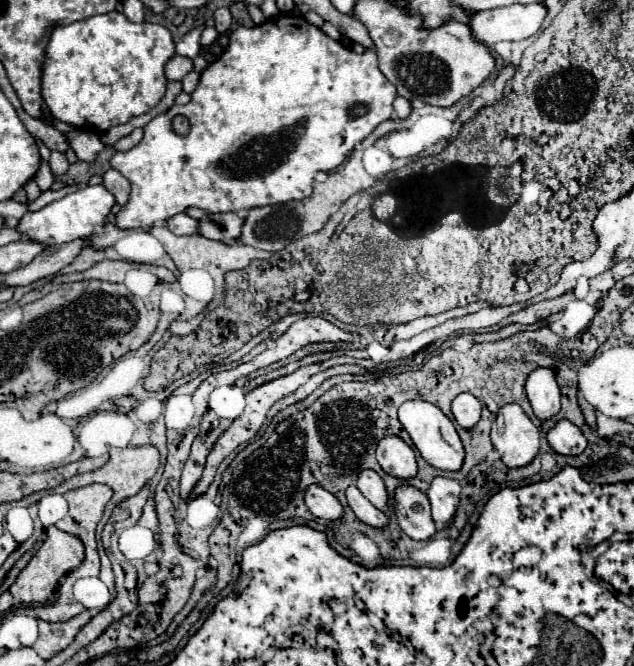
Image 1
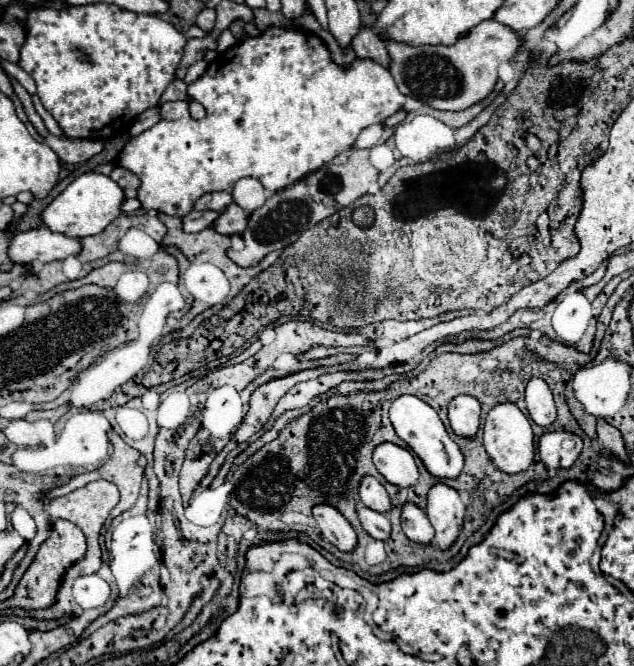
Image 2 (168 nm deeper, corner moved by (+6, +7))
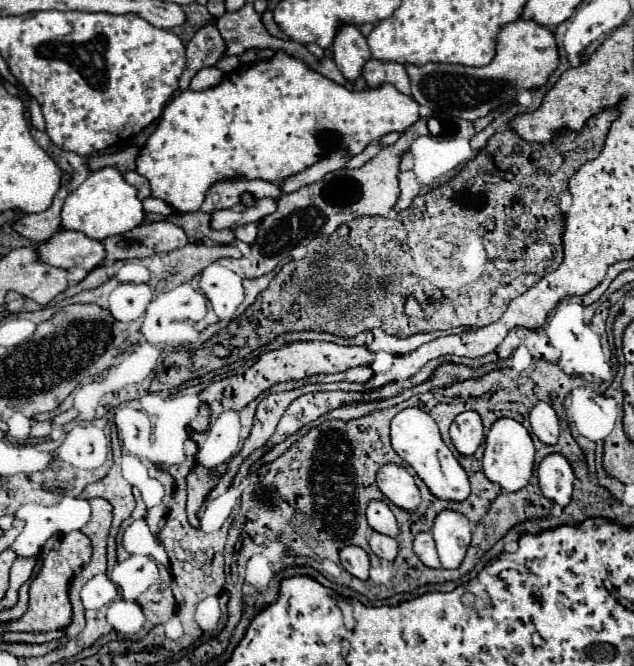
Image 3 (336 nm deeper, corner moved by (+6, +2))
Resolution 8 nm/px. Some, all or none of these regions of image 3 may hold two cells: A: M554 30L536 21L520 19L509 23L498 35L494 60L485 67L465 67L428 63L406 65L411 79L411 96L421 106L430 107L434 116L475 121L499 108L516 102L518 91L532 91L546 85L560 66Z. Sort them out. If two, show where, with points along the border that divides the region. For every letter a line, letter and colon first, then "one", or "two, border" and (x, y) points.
A: one

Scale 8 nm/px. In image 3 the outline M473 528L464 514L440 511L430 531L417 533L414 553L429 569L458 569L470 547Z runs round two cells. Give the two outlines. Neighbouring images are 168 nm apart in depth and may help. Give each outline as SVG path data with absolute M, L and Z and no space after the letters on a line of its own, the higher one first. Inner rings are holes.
M445 510L438 513L430 532L443 570L458 569L464 562L473 528L473 523L458 511Z
M430 531L417 533L413 541L413 550L421 563L429 569L441 568L435 541Z

